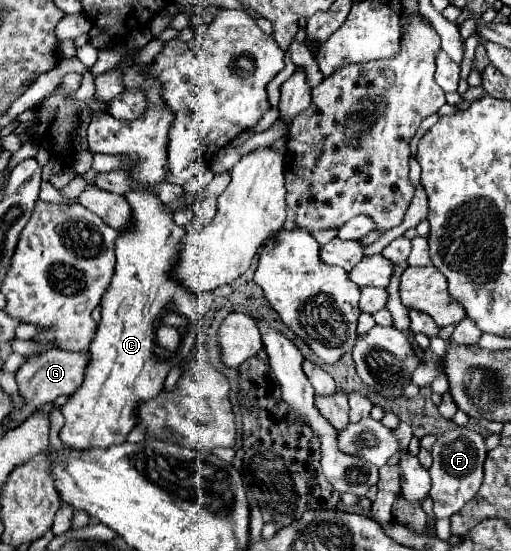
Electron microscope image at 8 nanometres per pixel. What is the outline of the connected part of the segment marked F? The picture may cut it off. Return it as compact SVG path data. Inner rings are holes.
M458 426L448 430L446 434L438 436L432 448L432 490L430 496L434 498L434 516L436 518L452 518L464 504L472 502L478 496L478 490L484 480L484 462L486 462L486 438L466 426Z

